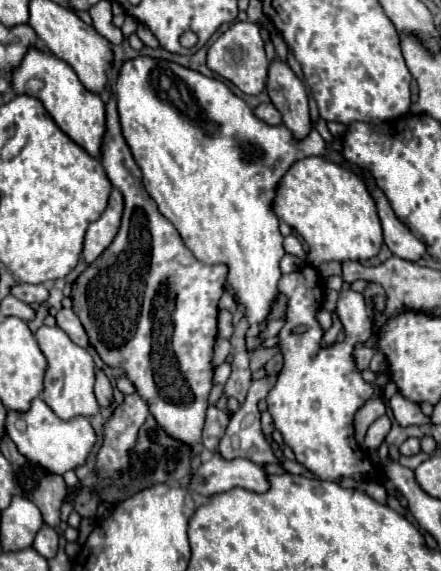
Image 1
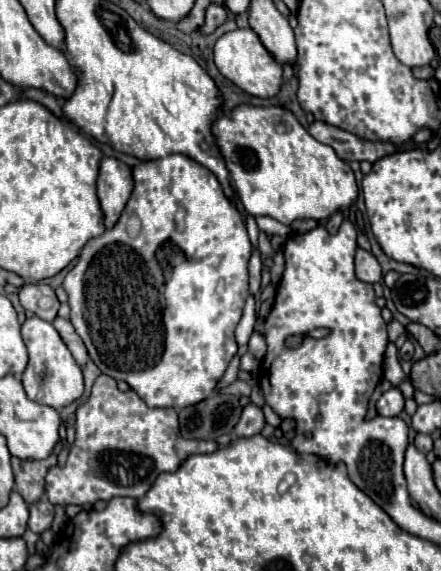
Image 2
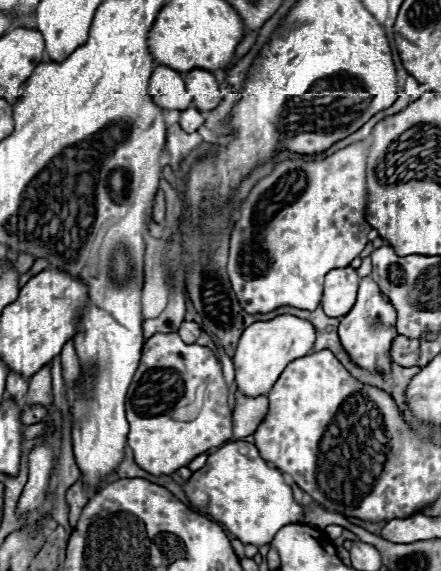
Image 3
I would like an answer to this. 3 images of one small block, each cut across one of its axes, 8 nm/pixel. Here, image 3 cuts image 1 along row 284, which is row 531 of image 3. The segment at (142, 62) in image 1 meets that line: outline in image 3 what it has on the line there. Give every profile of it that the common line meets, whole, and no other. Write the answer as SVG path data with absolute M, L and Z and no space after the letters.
M228 442L224 446L220 446L214 454L208 456L206 464L196 470L192 474L192 478L184 484L184 492L186 498L204 514L210 514L216 522L224 524L224 528L228 528L238 540L242 540L244 544L254 544L254 546L262 546L262 544L270 544L274 534L288 526L288 524L296 524L304 520L304 508L300 508L294 498L292 498L292 488L284 482L282 474L274 468L270 468L258 454L256 446L250 442Z

